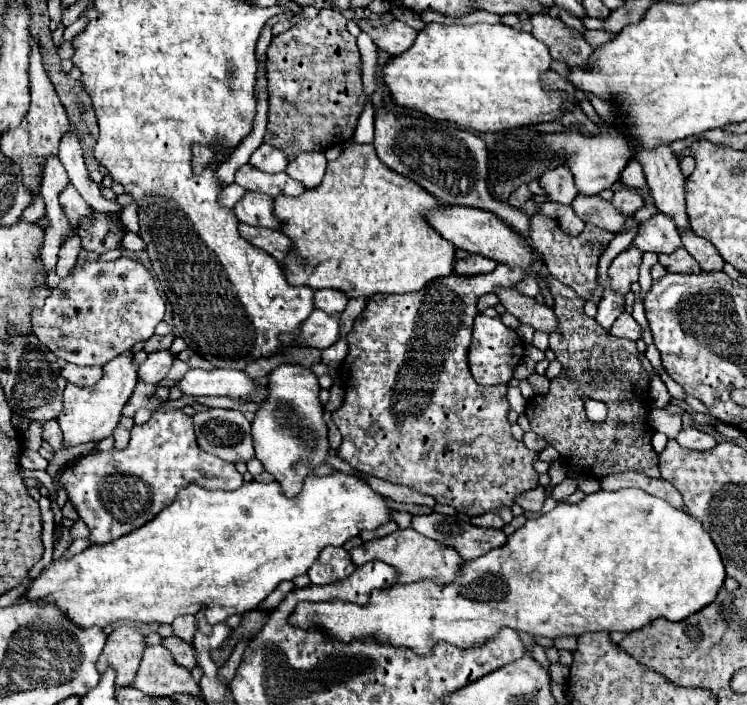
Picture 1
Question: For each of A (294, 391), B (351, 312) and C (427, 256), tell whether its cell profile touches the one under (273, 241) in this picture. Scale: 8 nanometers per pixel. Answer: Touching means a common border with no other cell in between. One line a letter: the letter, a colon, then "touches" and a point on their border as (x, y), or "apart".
A: apart
B: apart
C: touches (291, 244)

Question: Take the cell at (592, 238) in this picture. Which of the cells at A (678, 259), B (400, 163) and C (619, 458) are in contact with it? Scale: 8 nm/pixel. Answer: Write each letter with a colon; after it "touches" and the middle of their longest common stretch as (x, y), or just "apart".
A: apart
B: touches (528, 227)
C: touches (567, 285)

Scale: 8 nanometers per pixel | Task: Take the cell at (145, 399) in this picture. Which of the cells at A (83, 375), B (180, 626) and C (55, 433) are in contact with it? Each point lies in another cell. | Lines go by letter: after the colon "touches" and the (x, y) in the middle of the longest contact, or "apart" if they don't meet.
A: apart
B: apart
C: apart

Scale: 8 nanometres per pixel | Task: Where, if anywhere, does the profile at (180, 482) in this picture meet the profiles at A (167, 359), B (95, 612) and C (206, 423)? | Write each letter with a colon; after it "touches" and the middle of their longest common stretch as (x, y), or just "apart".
A: apart
B: touches (167, 506)
C: touches (203, 449)

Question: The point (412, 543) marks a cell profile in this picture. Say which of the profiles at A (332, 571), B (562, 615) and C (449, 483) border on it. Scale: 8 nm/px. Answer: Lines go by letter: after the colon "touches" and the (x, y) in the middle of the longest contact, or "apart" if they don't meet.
A: touches (351, 559)
B: touches (434, 581)
C: apart

